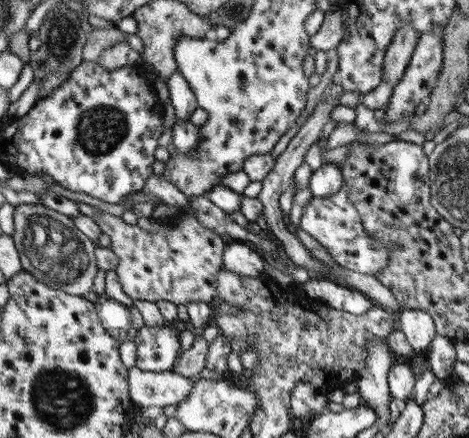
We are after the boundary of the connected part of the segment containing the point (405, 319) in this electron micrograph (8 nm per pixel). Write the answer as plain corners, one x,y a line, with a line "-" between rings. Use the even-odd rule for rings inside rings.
403,309
399,311
399,328
415,352
426,354
436,336
433,318
425,310

